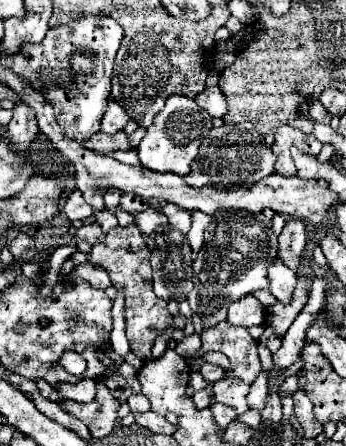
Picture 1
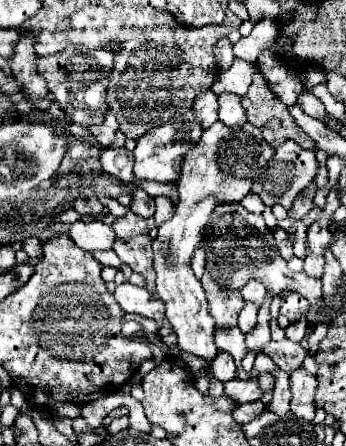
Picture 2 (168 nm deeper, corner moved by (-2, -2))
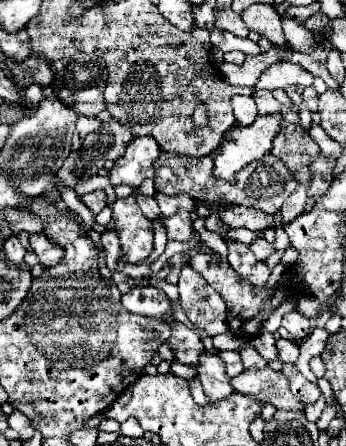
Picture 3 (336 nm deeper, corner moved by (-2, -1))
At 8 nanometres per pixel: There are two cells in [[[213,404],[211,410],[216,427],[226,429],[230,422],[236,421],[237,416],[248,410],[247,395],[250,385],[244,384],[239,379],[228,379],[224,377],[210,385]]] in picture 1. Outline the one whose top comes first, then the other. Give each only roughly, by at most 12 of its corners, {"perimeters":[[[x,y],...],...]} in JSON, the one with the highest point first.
{"perimeters":[[[224,377],[211,384],[213,403],[248,410],[250,385]],[[213,403],[211,410],[216,427],[226,429],[237,420],[233,408]]]}

